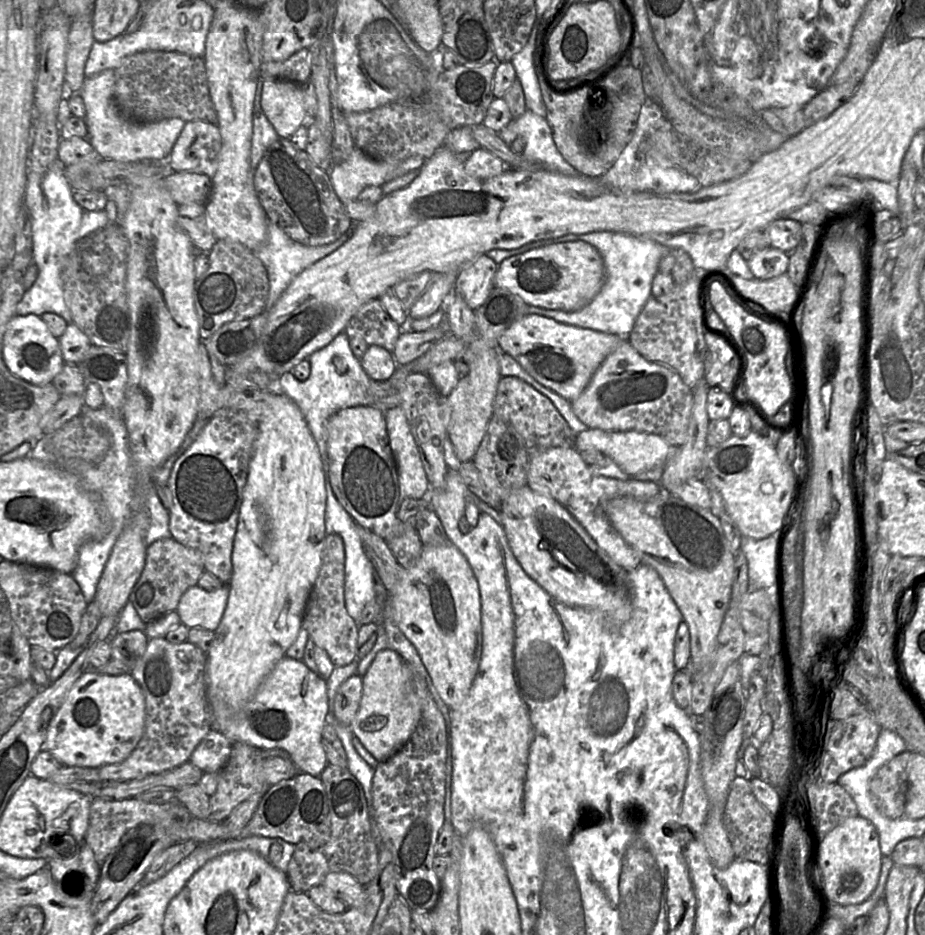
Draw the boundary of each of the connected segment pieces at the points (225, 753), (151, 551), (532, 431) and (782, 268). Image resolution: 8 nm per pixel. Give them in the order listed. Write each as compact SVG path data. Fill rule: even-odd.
M211 729L193 751L190 761L204 773L219 772L227 763L233 741Z
M173 537L158 539L147 547L143 571L129 595L128 602L132 603L140 619L149 624L169 612L176 611L181 597L197 584L204 572L204 559L200 551L181 544Z
M501 377L494 400L493 414L513 426L522 436L530 454L553 447L574 447L577 434L549 398L516 377Z
M768 247L756 253L747 262L754 278L767 280L785 274L789 260L789 253Z

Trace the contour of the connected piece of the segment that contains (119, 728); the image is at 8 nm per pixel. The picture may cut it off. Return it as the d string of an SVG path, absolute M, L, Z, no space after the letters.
M86 671L50 721L44 749L64 766L100 768L124 761L140 742L145 725L145 695L130 673L106 675Z

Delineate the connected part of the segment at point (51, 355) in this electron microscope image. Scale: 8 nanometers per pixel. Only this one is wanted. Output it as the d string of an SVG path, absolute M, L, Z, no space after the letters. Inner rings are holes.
M34 314L15 315L9 321L3 335L2 357L12 374L34 385L52 383L65 364L59 338Z

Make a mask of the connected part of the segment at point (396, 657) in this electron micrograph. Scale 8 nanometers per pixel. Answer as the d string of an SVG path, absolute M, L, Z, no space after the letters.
M390 649L380 651L363 675L360 706L350 729L374 758L384 762L414 733L422 716L423 699L429 693L423 676L409 666L399 653Z

